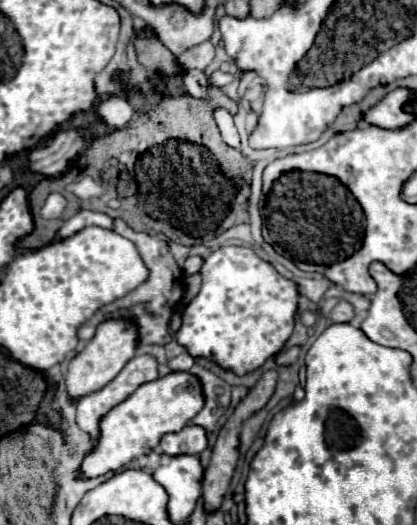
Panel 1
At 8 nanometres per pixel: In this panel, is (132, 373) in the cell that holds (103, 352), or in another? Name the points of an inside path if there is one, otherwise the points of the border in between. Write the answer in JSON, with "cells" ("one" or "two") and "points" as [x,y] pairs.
{"cells":"two","points":[[76,403],[81,397],[95,393],[95,391],[103,389],[107,383],[113,381],[123,370],[123,367],[138,353]]}

